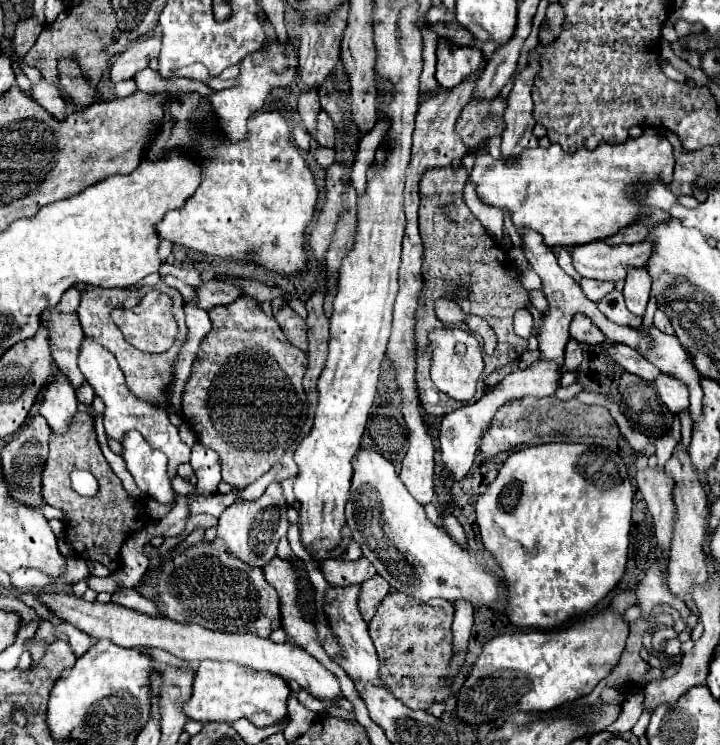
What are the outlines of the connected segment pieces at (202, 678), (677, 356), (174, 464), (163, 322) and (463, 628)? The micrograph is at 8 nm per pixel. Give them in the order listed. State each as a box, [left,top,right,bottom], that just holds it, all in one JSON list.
[[184,660,290,726],[644,328,702,422],[78,338,190,478],[112,290,178,352],[452,602,474,648]]

